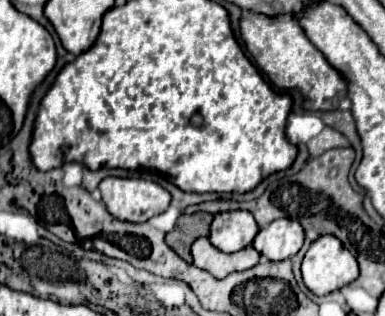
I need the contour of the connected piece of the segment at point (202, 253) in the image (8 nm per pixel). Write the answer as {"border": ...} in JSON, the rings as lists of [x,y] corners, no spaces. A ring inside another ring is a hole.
{"border":[[[198,238],[192,244],[192,256],[194,256],[194,264],[198,268],[208,270],[218,280],[226,278],[232,272],[248,270],[248,268],[256,266],[260,260],[260,254],[252,246],[240,250],[240,252],[234,252],[234,254],[226,254],[226,252],[214,248],[208,238]]]}

